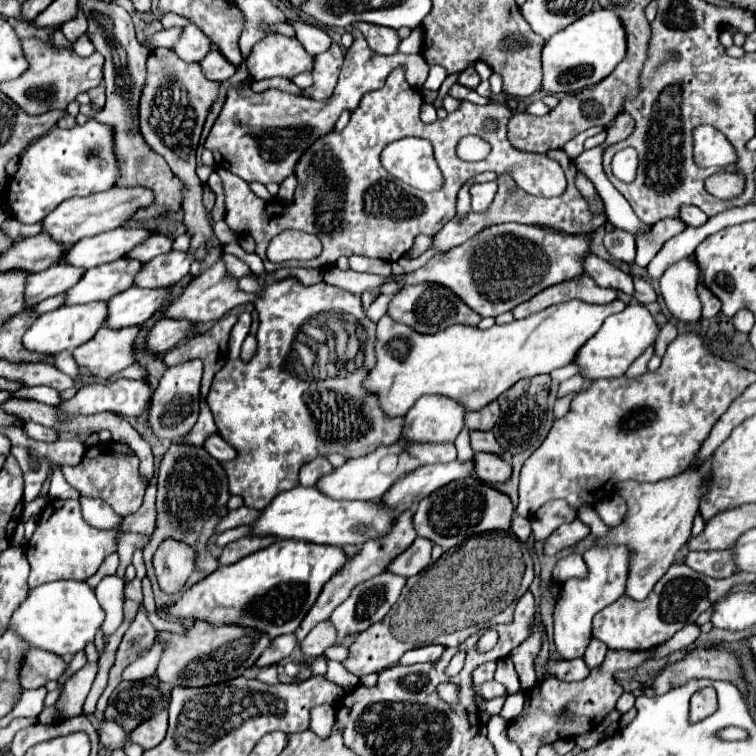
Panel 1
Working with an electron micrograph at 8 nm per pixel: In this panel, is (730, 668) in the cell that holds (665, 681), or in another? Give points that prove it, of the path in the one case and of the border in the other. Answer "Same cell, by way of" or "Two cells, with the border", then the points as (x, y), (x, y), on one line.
Same cell, by way of (665, 680)

